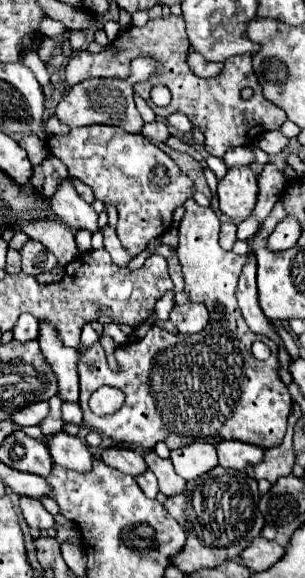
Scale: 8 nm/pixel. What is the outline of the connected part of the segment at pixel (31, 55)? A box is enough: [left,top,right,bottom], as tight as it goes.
[21,51,49,83]

